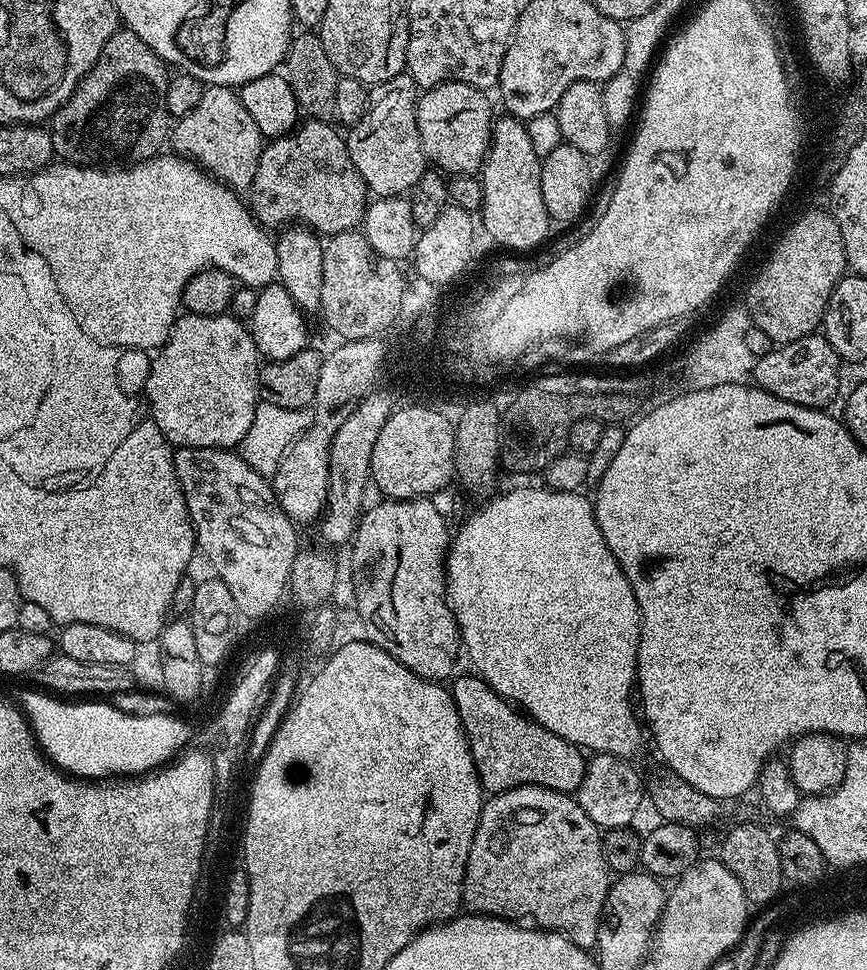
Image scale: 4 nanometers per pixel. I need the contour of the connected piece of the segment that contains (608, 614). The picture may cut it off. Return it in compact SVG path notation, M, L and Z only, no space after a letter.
M517 492L503 500L497 500L492 507L485 508L484 512L472 519L467 527L455 529L446 557L446 583L448 605L452 607L456 626L460 630L463 651L466 656L468 652L473 666L477 668L473 669L481 680L485 680L505 700L523 709L537 724L558 734L558 738L566 738L566 742L575 744L585 753L632 758L628 756L634 755L644 740L643 734L640 733L641 721L638 716L636 721L636 716L632 713L634 685L637 683L636 659L640 645L640 607L620 563L614 558L610 546L606 546L606 538L602 538L595 508L589 510L588 504L576 496L543 492Z

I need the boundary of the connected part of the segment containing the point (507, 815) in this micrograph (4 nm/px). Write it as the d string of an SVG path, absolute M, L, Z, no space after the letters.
M527 784L485 799L464 875L462 904L469 913L498 916L513 922L531 921L549 932L560 932L580 948L592 950L596 947L609 887L610 869L604 857L601 829L569 793Z

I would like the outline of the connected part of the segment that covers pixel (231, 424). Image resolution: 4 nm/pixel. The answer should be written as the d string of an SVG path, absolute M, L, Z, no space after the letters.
M181 315L168 333L168 339L151 361L148 380L144 386L148 408L152 411L149 412L150 419L156 423L158 430L162 430L169 444L177 449L235 449L246 438L250 422L254 422L256 405L260 400L261 367L262 357L256 350L251 331L235 316Z

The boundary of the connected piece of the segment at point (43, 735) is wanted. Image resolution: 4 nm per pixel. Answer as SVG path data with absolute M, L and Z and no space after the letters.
M44 690L28 692L24 696L22 711L29 724L36 743L55 767L76 778L135 778L167 765L189 747L192 732L188 724L168 712L135 716L116 708L115 703L92 704L96 702L69 702L57 698Z

